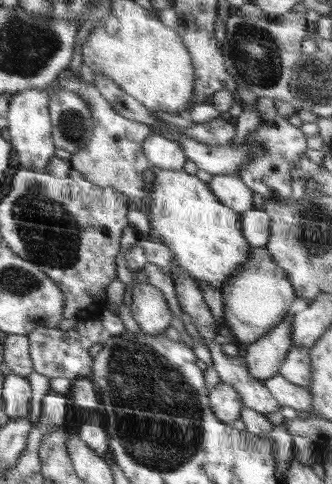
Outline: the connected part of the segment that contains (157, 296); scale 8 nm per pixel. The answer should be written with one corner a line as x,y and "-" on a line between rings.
146,282
134,285
131,314
140,329
150,335
162,334
172,324
164,293

